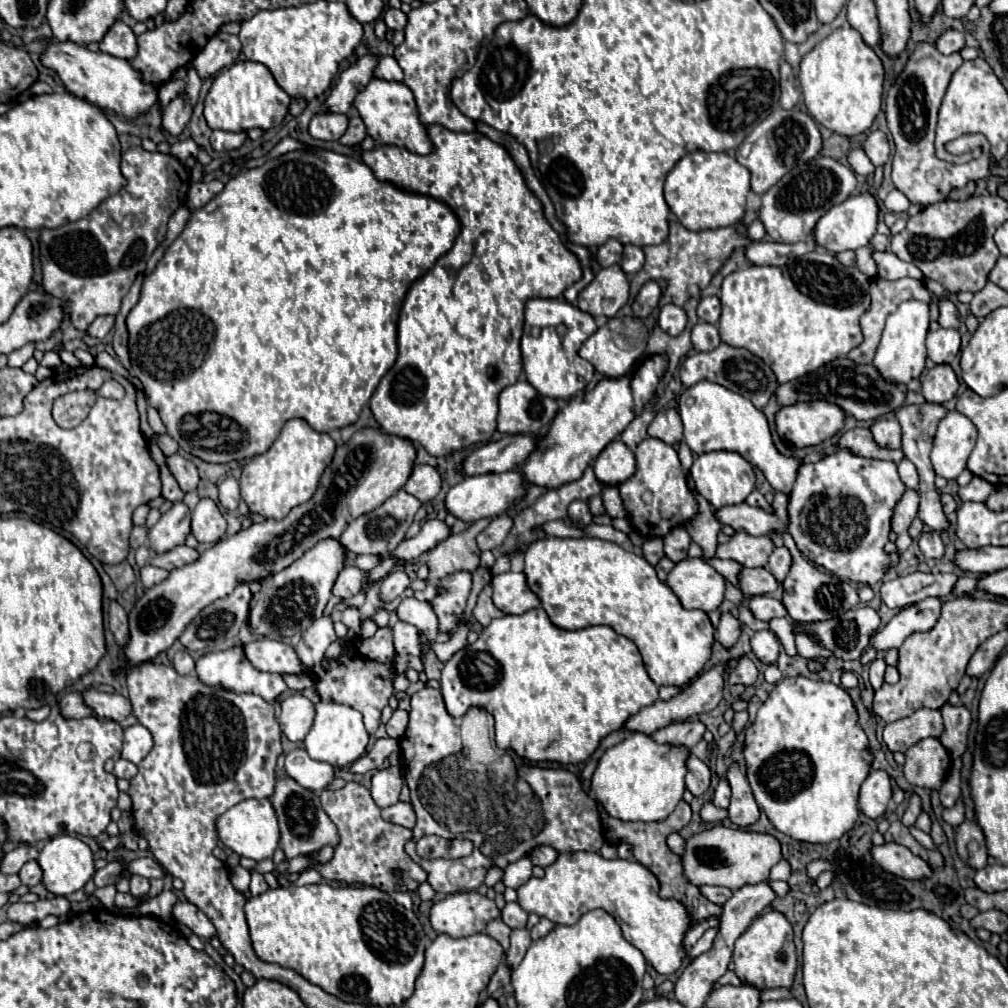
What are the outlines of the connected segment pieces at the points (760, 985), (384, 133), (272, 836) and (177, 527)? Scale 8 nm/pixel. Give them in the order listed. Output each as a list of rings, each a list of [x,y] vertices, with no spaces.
[[[767,912],[753,920],[749,926],[749,932],[745,930],[733,950],[733,962],[735,962],[735,974],[739,976],[741,984],[749,984],[757,990],[765,988],[791,988],[795,970],[797,970],[797,954],[793,944],[793,928],[789,920],[781,912]]]
[[[373,78],[353,100],[353,108],[359,112],[367,134],[377,144],[393,144],[399,148],[407,148],[417,154],[431,152],[431,140],[427,136],[425,126],[421,124],[415,108],[415,98],[411,90],[403,82],[387,82],[381,78]]]
[[[267,798],[265,800],[243,800],[241,804],[235,804],[233,808],[229,808],[225,814],[221,814],[215,820],[215,830],[217,830],[219,840],[227,848],[237,852],[239,856],[253,858],[257,862],[271,858],[279,846],[279,824],[275,818],[275,810]]]
[[[177,502],[171,510],[167,510],[159,522],[149,530],[149,546],[155,554],[169,552],[169,548],[181,546],[185,538],[191,534],[191,514],[183,502]]]

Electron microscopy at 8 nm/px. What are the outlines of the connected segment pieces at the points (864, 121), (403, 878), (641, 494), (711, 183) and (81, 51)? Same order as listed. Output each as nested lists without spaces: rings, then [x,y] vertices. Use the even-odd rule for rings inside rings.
[[[851,26],[831,32],[803,58],[799,68],[801,94],[809,114],[815,122],[843,136],[855,136],[871,128],[881,110],[883,80],[885,70],[879,56]]]
[[[347,782],[341,790],[323,790],[321,806],[333,824],[337,824],[337,832],[341,836],[337,848],[333,848],[333,858],[325,864],[315,862],[311,866],[323,878],[375,886],[383,892],[415,892],[419,884],[427,880],[427,872],[405,852],[405,842],[411,838],[411,830],[385,822],[381,818],[381,808],[373,802],[371,792],[365,786],[359,782]]]
[[[645,438],[635,448],[635,458],[637,458],[635,474],[627,482],[619,484],[625,510],[631,518],[633,528],[641,532],[645,538],[651,538],[651,536],[663,538],[675,526],[685,526],[685,522],[697,514],[695,496],[687,488],[687,482],[673,446],[657,438]],[[645,494],[649,494],[649,502],[645,500]]]
[[[689,152],[685,154],[665,180],[665,200],[669,210],[685,224],[685,228],[723,228],[739,224],[745,214],[745,198],[749,194],[749,170],[733,156],[719,152]]]
[[[47,40],[47,44],[49,46],[45,46],[45,50],[41,52],[41,64],[45,68],[55,70],[71,94],[127,118],[135,118],[147,112],[157,102],[157,88],[145,84],[141,80],[141,74],[135,68],[131,68],[127,60],[109,56],[105,52],[91,52],[75,42]]]

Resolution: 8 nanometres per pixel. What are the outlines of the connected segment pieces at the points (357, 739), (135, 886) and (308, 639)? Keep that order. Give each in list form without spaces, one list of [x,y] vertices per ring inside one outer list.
[[[317,702],[315,704],[315,722],[305,736],[305,750],[313,760],[329,762],[335,768],[343,768],[353,764],[365,754],[369,734],[363,726],[363,718],[357,710],[345,706],[345,704],[335,704],[335,702]]]
[[[131,876],[131,894],[133,896],[145,896],[149,892],[149,880],[143,876]]]
[[[321,616],[303,632],[301,642],[295,646],[295,650],[297,650],[299,660],[305,666],[313,666],[323,660],[327,646],[335,640],[337,640],[337,636],[333,632],[331,616]]]

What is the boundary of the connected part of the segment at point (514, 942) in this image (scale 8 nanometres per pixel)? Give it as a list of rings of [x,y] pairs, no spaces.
[[[519,928],[519,930],[513,930],[511,932],[511,946],[505,954],[505,964],[513,970],[517,968],[517,964],[523,960],[527,948],[531,946],[531,936],[529,936],[529,930],[527,928]]]

